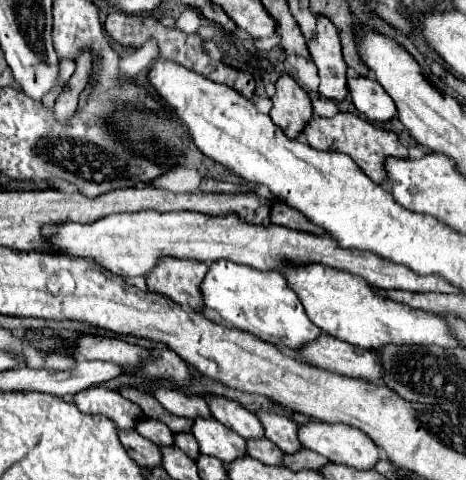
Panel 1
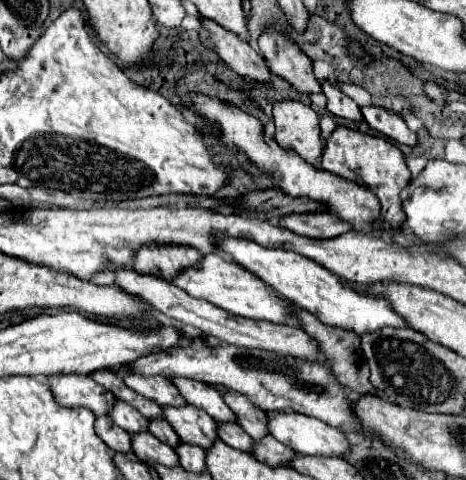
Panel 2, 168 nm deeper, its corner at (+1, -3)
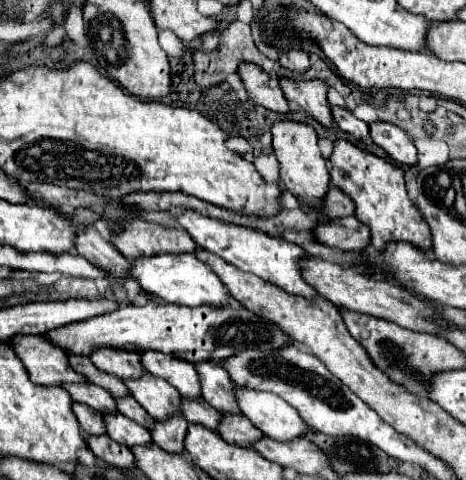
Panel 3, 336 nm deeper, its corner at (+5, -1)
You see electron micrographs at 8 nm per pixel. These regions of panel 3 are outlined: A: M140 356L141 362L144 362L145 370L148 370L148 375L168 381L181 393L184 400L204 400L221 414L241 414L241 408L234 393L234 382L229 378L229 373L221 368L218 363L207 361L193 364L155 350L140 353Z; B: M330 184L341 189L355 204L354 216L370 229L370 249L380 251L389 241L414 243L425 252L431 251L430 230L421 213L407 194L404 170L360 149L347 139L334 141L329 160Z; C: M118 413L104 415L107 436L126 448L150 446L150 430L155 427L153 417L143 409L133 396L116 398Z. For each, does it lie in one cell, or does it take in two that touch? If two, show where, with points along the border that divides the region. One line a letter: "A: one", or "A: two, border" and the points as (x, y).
A: two, border (196, 364), (195, 368), (199, 377), (202, 399)
B: one
C: two, border (118, 412), (132, 418), (149, 430)

